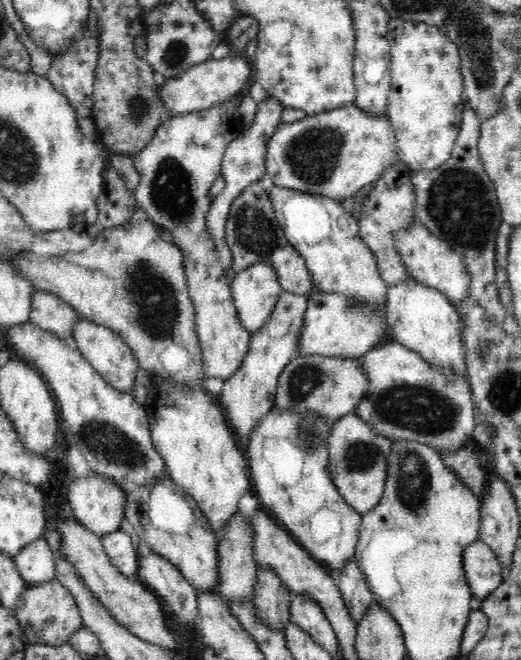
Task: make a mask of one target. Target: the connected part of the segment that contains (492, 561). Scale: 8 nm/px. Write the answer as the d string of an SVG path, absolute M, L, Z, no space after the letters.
M479 538L463 550L463 569L475 601L485 599L503 583L502 567L492 549Z

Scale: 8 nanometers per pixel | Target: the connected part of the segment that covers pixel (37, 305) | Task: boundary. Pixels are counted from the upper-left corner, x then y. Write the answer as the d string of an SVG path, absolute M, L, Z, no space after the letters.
M36 291L32 300L30 320L36 326L42 327L42 330L67 340L74 338L73 328L80 318L60 297Z

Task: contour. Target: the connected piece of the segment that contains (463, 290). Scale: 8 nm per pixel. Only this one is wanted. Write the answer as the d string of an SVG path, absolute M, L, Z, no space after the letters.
M418 219L408 228L394 232L394 247L398 249L408 275L414 278L418 285L425 285L430 289L440 291L454 306L464 304L472 285L472 279L467 271L466 263L458 251L434 236Z

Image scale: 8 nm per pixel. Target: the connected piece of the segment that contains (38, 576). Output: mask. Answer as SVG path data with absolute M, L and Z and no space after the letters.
M44 536L22 549L15 557L15 565L27 586L55 579L55 555Z

